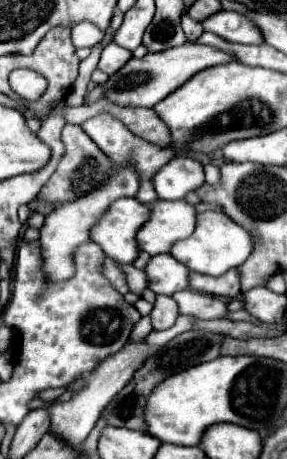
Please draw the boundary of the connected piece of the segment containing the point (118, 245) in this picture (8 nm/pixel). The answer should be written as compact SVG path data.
M135 198L115 200L115 204L111 204L111 208L107 208L99 218L99 224L91 228L91 240L103 248L105 256L111 256L115 262L129 264L139 254L135 234L147 218L149 206Z

